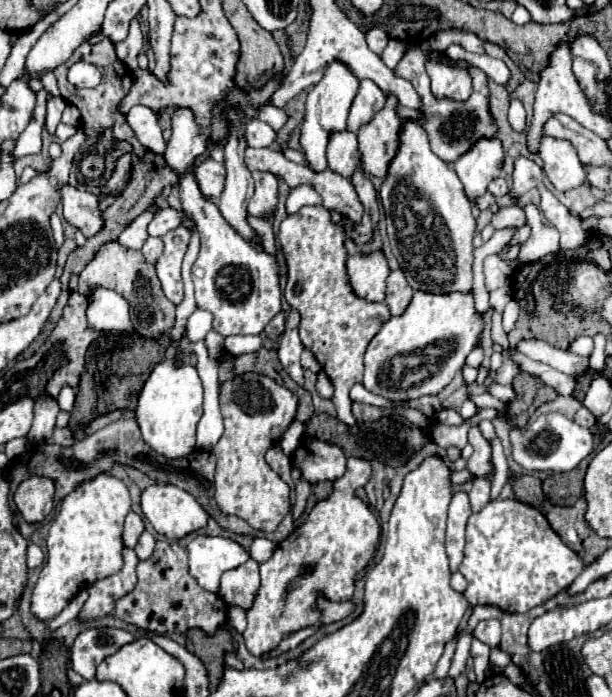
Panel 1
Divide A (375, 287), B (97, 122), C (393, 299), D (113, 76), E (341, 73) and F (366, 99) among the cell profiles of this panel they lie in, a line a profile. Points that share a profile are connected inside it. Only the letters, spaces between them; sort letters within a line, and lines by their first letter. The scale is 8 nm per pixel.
A
B D
C
E
F

